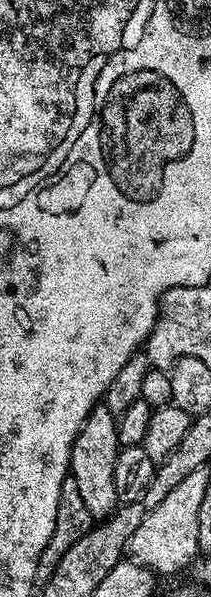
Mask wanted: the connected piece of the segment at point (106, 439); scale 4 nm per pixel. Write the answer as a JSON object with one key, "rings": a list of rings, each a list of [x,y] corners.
{"rings":[[[98,404],[86,416],[70,452],[70,476],[78,484],[79,495],[94,520],[107,518],[120,502],[118,488],[114,488],[114,464],[122,449],[116,420],[117,415],[112,414],[108,406]]]}

